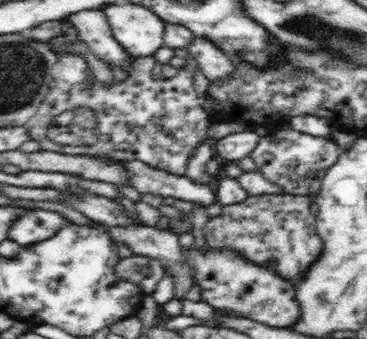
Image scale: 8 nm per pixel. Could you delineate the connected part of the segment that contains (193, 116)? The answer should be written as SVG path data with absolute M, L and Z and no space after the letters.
M66 53L57 61L54 84L44 100L38 105L32 118L26 121L31 140L40 143L40 151L56 150L60 144L52 142L46 133L52 125L52 118L66 110L86 107L97 117L99 140L94 146L83 146L84 154L96 157L129 158L144 161L173 175L184 176L188 158L194 150L207 142L207 128L213 119L199 103L193 69L184 66L176 78L160 80L154 78L152 70L157 63L154 58L130 58L132 66L128 68L126 82L114 82L102 86L98 80L88 80L88 66L82 55Z

